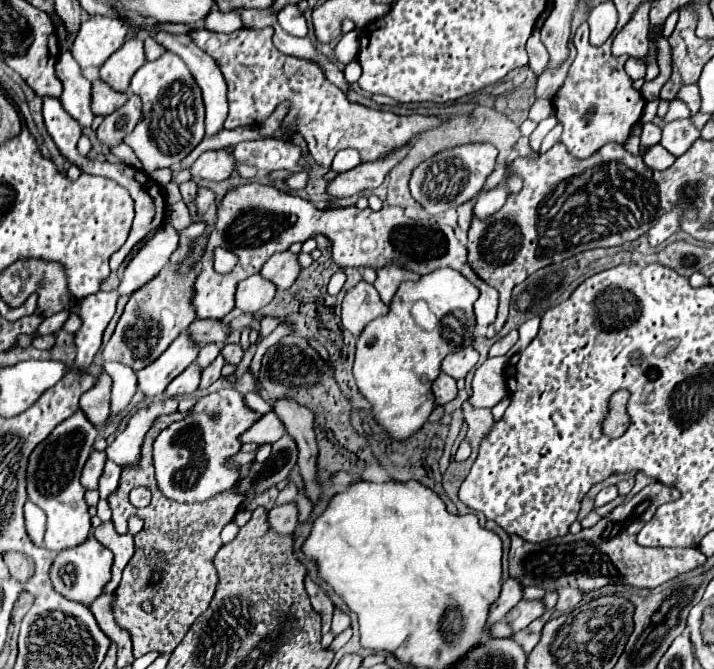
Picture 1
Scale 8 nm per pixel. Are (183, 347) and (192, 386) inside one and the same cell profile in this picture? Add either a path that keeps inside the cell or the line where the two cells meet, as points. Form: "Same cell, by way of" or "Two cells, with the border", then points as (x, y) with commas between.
Two cells, with the border (165, 393), (168, 384), (176, 376), (184, 372), (189, 365), (195, 363)

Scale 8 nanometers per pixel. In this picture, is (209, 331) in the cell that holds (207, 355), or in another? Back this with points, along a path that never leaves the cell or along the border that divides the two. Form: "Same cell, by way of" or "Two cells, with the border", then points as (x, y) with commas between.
Two cells, with the border (201, 347), (209, 343), (216, 343), (217, 345), (220, 345), (222, 347)

